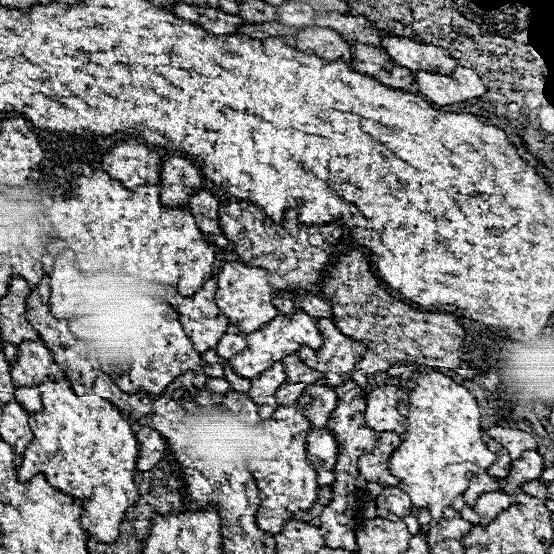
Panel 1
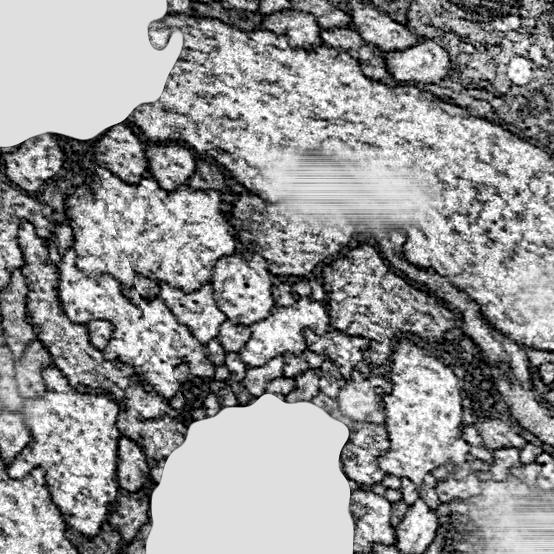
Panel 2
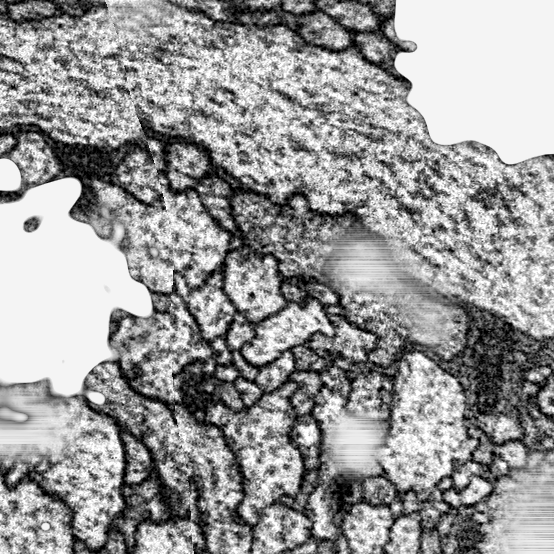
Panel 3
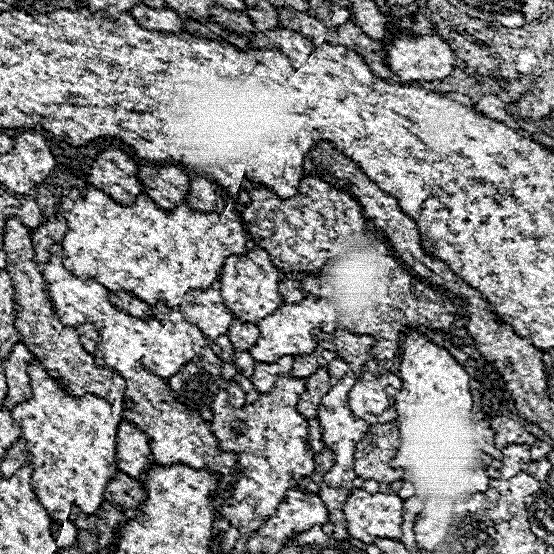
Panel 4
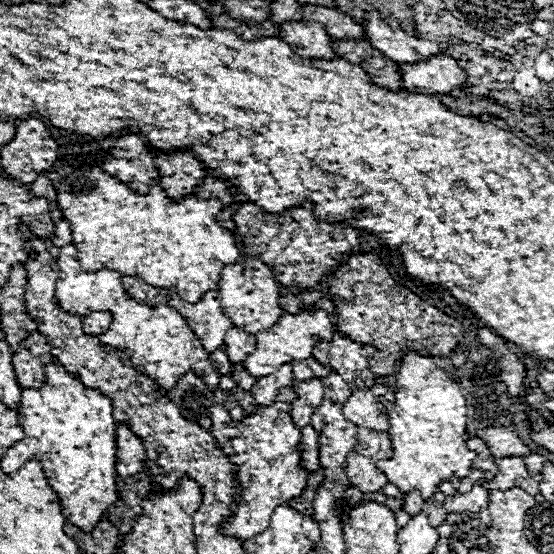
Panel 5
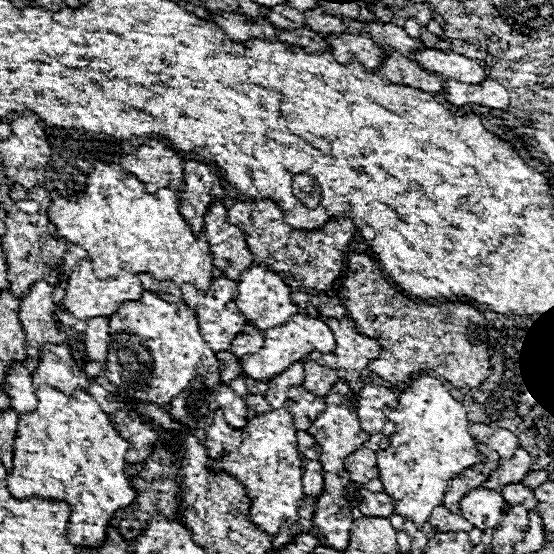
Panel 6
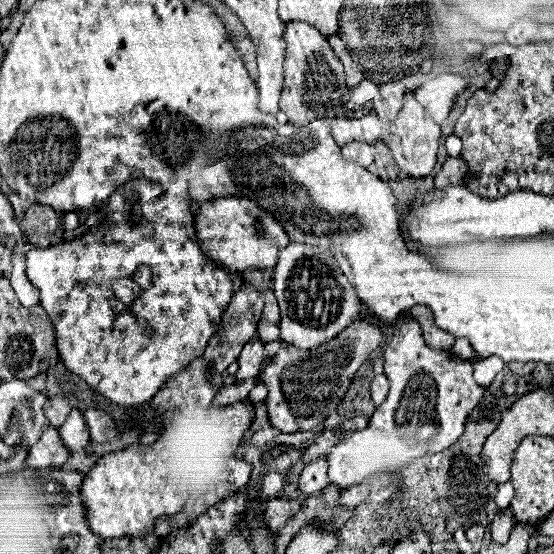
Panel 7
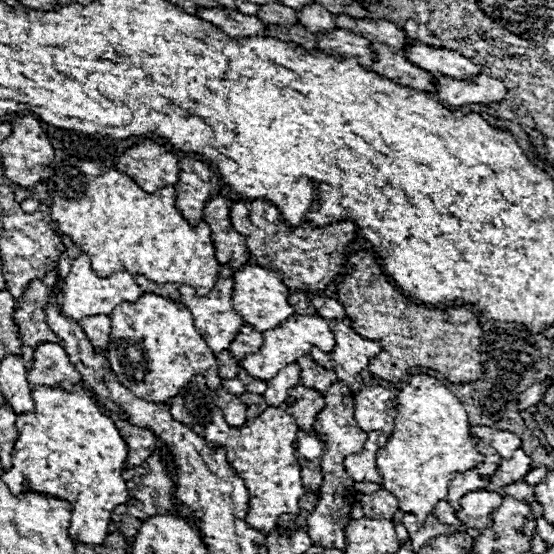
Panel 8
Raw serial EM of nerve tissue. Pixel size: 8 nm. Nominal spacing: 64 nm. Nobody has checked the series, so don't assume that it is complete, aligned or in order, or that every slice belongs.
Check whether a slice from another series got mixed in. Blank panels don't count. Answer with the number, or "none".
7

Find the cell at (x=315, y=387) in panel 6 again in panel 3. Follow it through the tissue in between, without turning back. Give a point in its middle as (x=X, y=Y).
(x=307, y=360)

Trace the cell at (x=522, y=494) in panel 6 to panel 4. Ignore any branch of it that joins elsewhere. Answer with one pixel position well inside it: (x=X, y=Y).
(x=541, y=470)

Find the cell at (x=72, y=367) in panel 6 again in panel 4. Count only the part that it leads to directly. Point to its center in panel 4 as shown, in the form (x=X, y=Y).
(x=19, y=385)

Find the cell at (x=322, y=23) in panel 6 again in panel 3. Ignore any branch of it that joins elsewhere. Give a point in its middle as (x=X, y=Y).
(x=299, y=0)

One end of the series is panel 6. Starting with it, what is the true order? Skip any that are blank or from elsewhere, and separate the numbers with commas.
6, 8, 1, 3, 5, 2, 4

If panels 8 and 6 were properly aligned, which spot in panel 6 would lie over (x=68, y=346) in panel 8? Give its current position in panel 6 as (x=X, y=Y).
(x=68, y=346)

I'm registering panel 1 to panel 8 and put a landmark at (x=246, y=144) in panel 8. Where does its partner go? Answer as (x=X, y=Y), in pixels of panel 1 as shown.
(x=233, y=144)

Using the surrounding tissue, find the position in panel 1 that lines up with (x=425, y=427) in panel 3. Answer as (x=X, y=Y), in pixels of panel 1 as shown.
(x=440, y=439)

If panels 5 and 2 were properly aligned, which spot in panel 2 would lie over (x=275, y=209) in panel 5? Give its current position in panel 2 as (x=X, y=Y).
(x=271, y=200)

